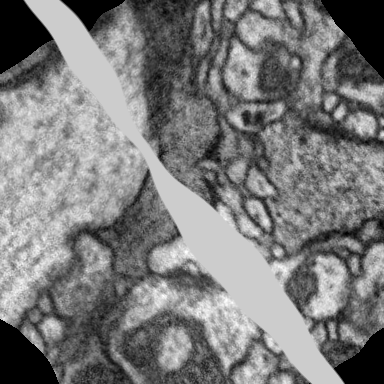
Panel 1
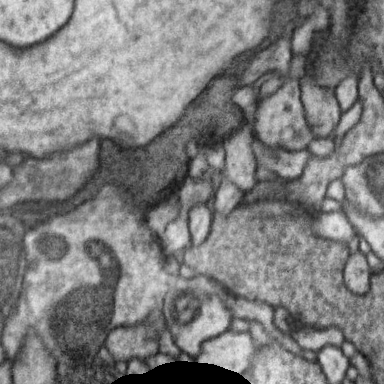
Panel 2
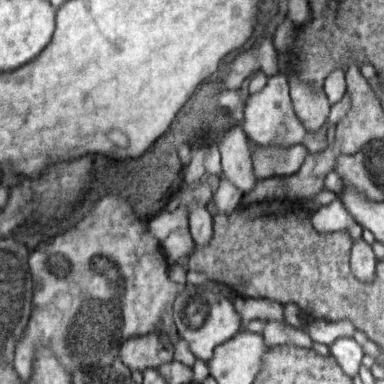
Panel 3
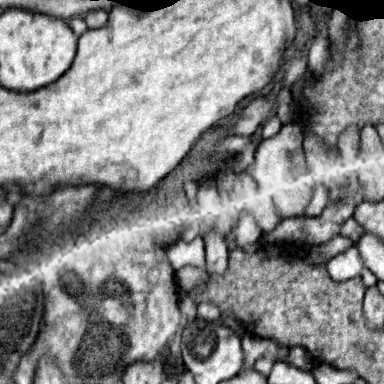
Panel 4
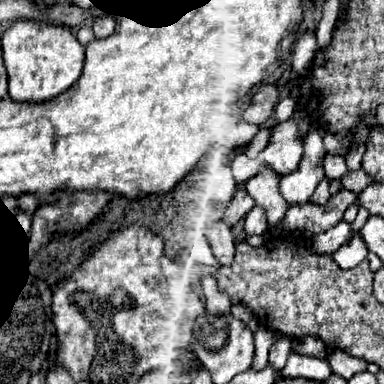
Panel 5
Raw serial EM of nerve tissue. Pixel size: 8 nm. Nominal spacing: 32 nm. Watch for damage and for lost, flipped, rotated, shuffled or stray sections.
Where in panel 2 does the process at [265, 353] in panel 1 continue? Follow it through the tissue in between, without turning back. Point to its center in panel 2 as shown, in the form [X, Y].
[142, 342]

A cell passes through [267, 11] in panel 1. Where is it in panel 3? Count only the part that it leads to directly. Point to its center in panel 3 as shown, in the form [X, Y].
[335, 87]

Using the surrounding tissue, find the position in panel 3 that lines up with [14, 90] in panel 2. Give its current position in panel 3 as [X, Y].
[4, 114]

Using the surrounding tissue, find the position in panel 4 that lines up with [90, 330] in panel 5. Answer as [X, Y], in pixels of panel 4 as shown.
[81, 314]

